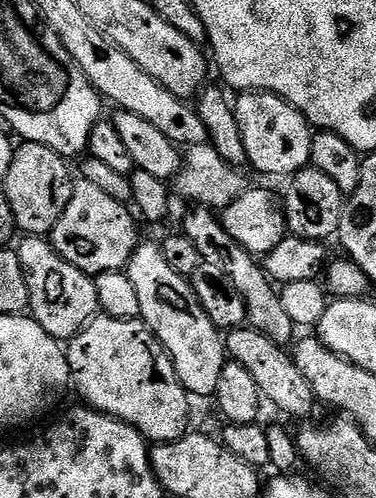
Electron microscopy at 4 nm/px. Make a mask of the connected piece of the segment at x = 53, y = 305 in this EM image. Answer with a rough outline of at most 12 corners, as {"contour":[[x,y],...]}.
{"contour":[[46,236],[17,252],[29,316],[69,343],[100,316],[95,278]]}

